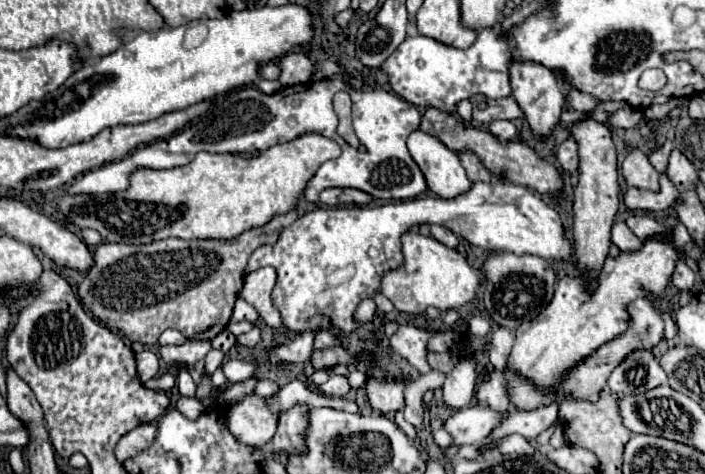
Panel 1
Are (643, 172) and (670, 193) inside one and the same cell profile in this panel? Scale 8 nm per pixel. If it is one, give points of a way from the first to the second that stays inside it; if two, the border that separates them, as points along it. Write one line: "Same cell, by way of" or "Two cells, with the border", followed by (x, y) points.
Two cells, with the border (628, 186), (633, 186), (637, 189), (656, 191), (659, 188), (660, 174)

